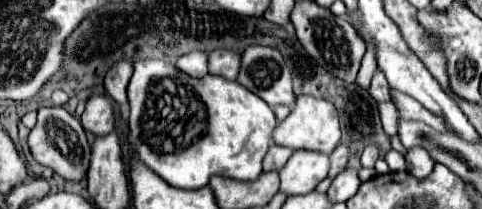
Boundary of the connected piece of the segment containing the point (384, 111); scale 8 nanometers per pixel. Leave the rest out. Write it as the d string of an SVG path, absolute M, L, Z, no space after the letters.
M387 100L387 102L379 102L377 108L379 108L379 116L383 122L385 134L387 136L397 134L397 108L395 108L395 104L391 100Z

